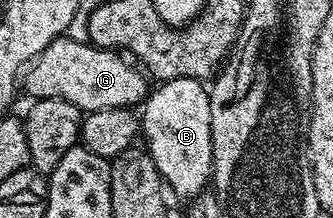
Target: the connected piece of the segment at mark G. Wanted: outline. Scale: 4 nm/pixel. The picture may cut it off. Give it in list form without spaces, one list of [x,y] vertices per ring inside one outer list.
[[[61,36],[45,48],[35,65],[23,75],[22,86],[28,89],[29,99],[61,98],[82,112],[89,112],[139,107],[150,93],[147,81],[145,71],[129,61],[121,51],[104,50],[89,41],[79,42]]]

